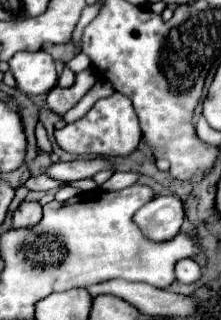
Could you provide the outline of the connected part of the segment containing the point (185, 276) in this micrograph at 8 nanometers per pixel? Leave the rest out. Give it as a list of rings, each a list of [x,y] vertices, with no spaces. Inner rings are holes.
[[[182,259],[176,263],[176,277],[180,283],[196,283],[202,277],[200,265],[194,259]]]

